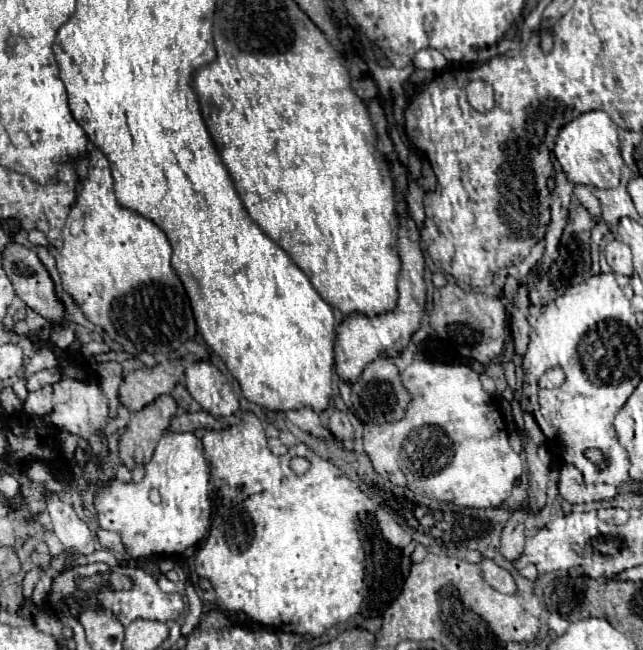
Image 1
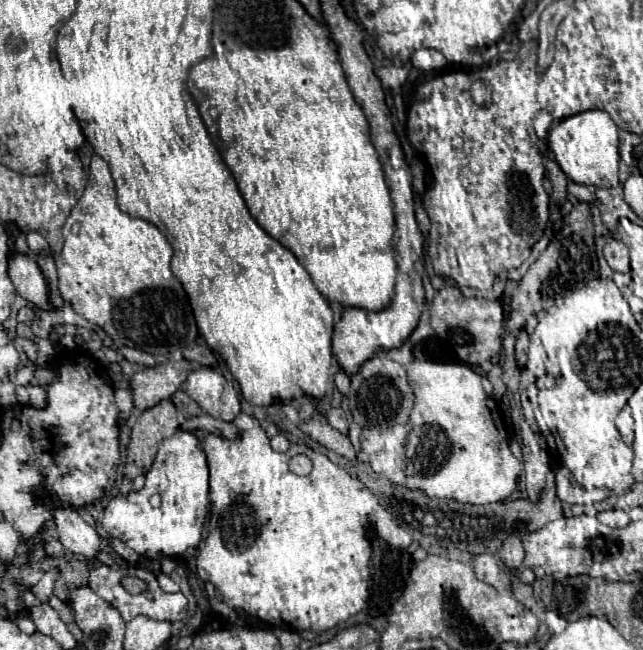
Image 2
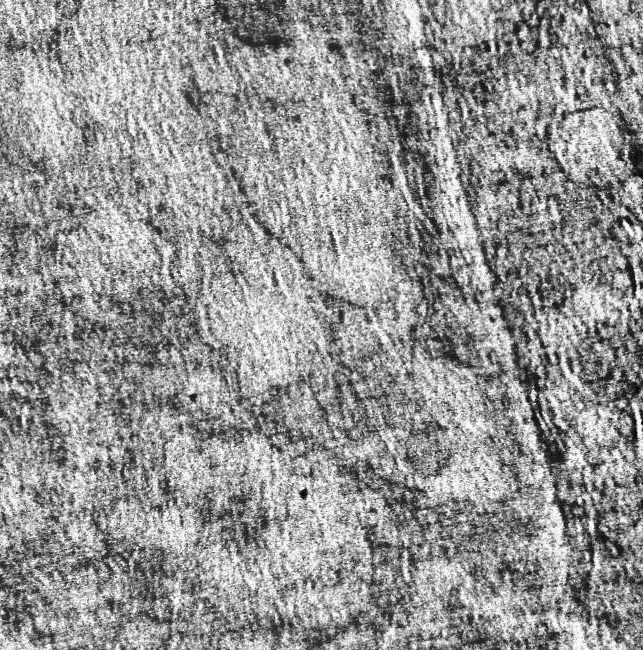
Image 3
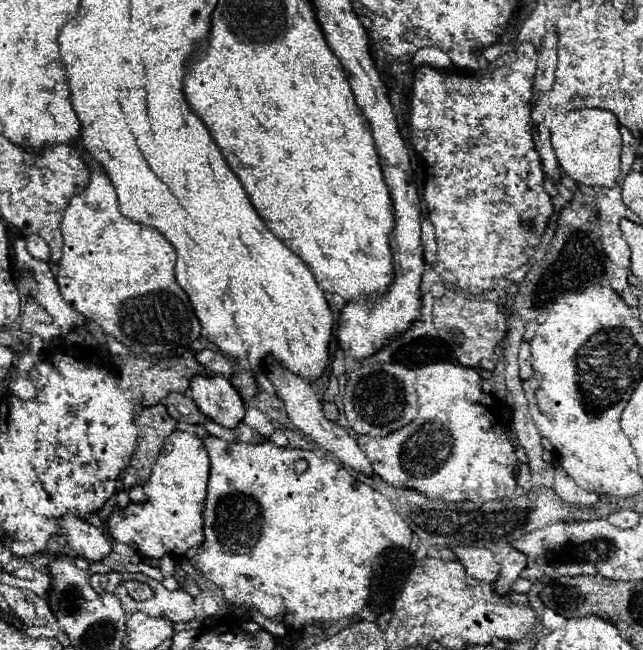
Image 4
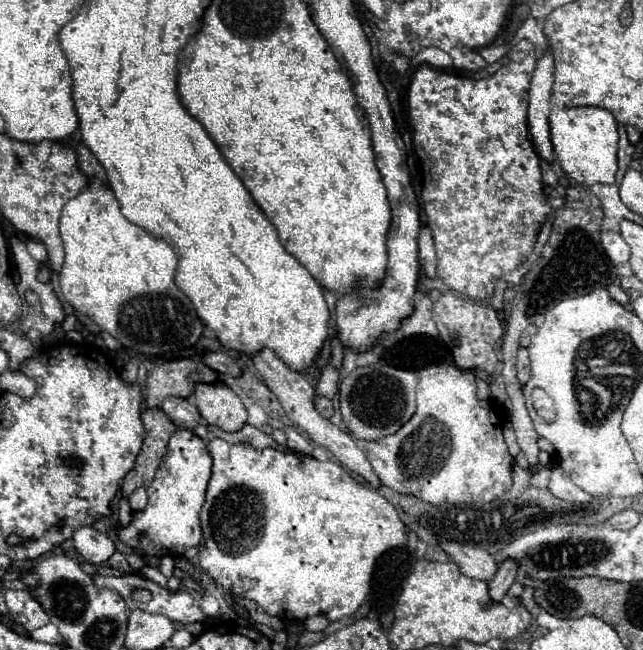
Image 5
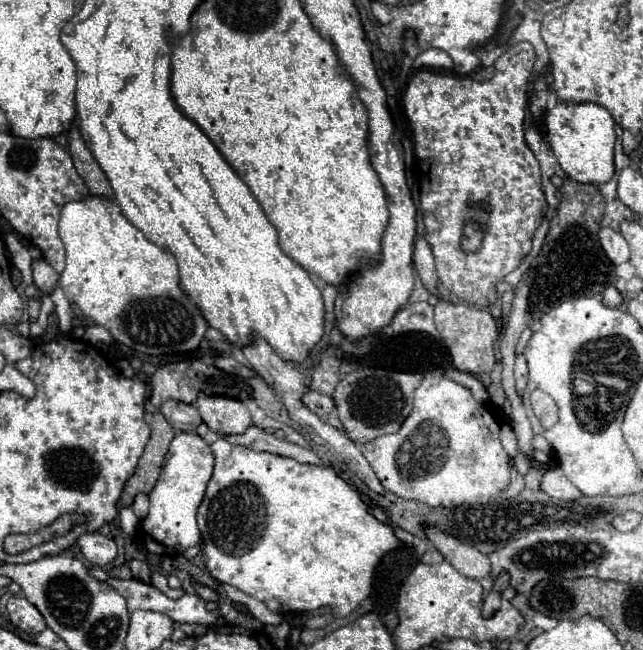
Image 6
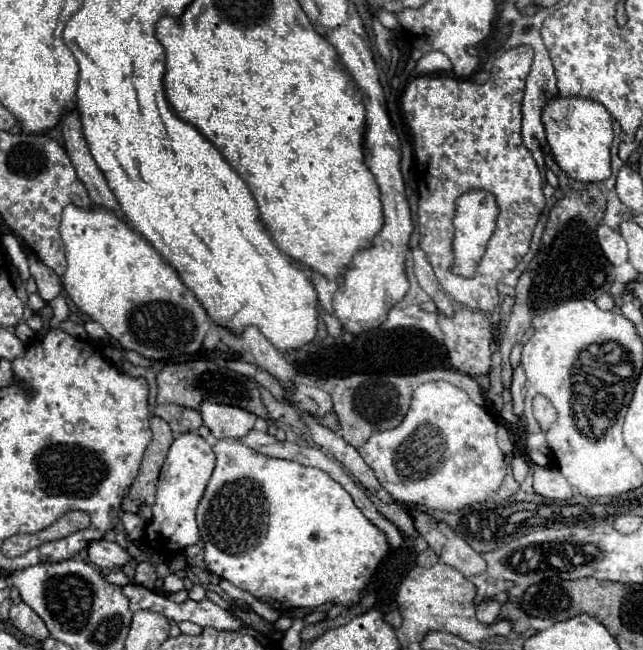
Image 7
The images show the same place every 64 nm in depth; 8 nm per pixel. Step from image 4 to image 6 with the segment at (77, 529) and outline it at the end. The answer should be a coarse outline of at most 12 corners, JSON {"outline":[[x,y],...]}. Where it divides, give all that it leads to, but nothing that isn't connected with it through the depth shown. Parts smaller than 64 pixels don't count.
{"outline":[[82,534],[78,546],[94,566],[108,566],[118,556],[112,538]]}

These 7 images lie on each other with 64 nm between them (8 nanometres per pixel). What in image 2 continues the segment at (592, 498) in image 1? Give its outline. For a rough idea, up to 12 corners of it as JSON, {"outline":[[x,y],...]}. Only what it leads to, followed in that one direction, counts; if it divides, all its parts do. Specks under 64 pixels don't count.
{"outline":[[566,468],[556,472],[556,496],[568,504],[604,500],[608,490],[588,492]]}

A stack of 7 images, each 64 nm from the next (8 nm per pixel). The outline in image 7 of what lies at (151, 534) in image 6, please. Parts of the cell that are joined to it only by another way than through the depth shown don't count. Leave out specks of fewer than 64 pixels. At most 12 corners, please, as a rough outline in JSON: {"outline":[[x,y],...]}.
{"outline":[[196,432],[174,438],[160,470],[150,542],[200,540],[196,506],[214,470]]}

